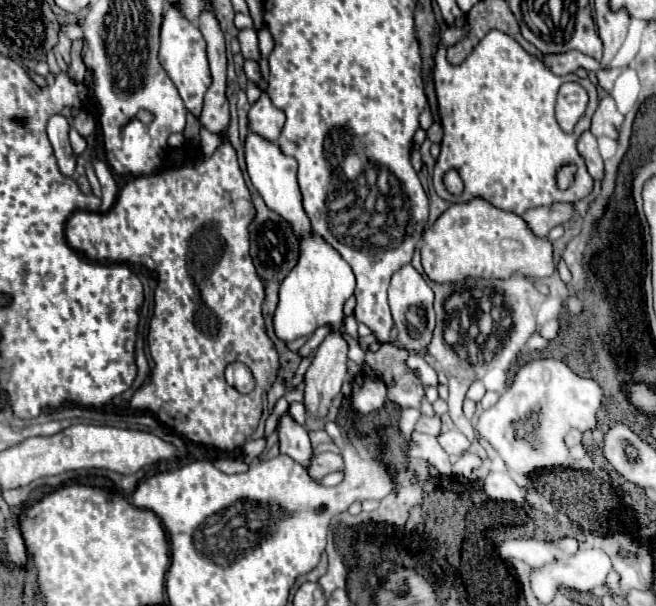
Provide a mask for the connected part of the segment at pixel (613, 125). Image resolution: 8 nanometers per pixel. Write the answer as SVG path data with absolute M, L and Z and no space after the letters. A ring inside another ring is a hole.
M606 95L604 99L600 99L600 105L592 117L592 135L594 137L610 137L610 139L618 139L620 133L620 125L622 125L624 117L622 113L618 113L614 99L610 95Z

